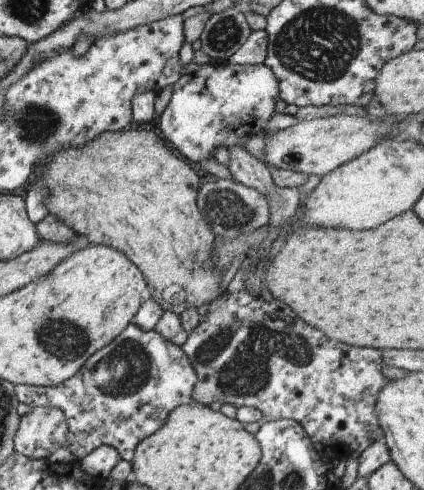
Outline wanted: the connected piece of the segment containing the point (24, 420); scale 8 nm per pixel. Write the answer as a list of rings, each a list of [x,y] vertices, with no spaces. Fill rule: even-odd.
[[[34,407],[20,417],[14,450],[34,460],[48,459],[56,450],[68,448],[74,438],[67,439],[69,432],[68,420],[60,408]]]

